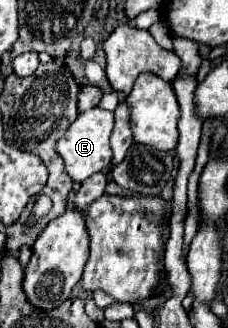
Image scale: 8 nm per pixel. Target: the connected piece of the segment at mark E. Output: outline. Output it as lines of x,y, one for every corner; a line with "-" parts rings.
96,106
92,110
82,112
78,116
78,120
72,122
68,132
58,140
56,152
64,158
66,172
74,182
84,182
88,176
92,176
96,172
104,172
110,168
112,148
110,148
108,140
112,134
112,126
114,126
114,114

